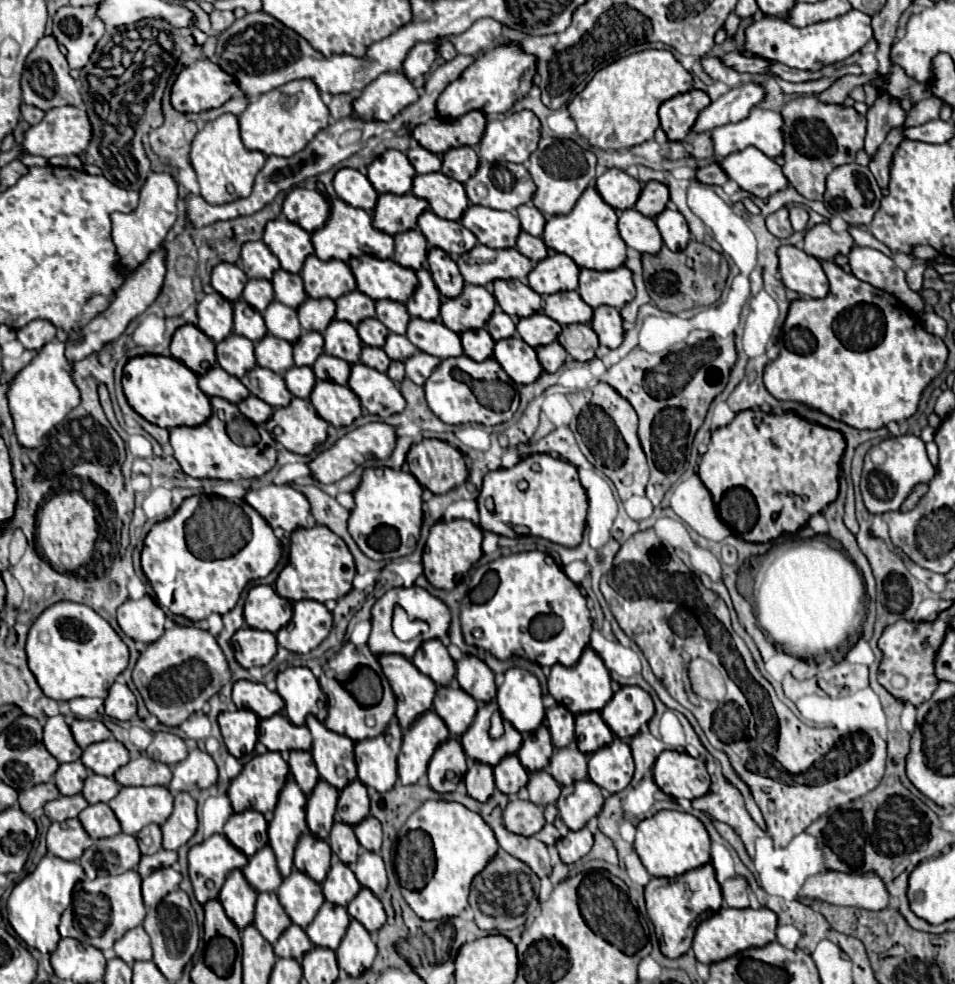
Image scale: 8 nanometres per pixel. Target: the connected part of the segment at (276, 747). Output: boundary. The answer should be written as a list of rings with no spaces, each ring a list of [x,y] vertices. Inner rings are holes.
[[[276,713],[268,719],[260,719],[258,739],[270,751],[280,751],[280,753],[286,753],[292,749],[310,751],[310,745],[312,745],[312,737],[306,725],[294,725],[282,713]]]

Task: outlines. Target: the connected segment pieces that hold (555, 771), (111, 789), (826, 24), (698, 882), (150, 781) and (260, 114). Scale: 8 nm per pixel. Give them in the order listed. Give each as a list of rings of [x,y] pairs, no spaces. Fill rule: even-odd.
[[[574,743],[566,747],[556,747],[546,771],[560,783],[572,785],[574,781],[588,779],[588,755],[584,755]]]
[[[90,773],[90,777],[86,777],[84,781],[82,795],[88,803],[108,803],[112,797],[118,795],[118,791],[120,791],[120,785],[114,779]]]
[[[852,9],[850,13],[836,17],[834,21],[820,21],[808,27],[794,27],[788,23],[786,15],[776,15],[768,17],[764,15],[758,21],[752,21],[744,29],[744,49],[750,55],[784,63],[792,69],[800,71],[820,71],[826,65],[838,63],[848,59],[852,53],[860,51],[868,41],[872,39],[872,27],[870,27],[870,17],[862,11]]]
[[[710,863],[696,867],[692,871],[686,871],[684,875],[672,881],[666,881],[664,877],[652,877],[644,887],[644,897],[646,897],[648,917],[654,923],[654,929],[660,941],[660,951],[672,959],[684,955],[692,947],[692,937],[696,927],[704,919],[714,915],[722,905],[720,885],[716,881],[714,867]]]
[[[146,755],[132,759],[128,765],[114,773],[114,779],[120,785],[168,785],[172,771],[160,761],[152,761]]]
[[[294,79],[248,103],[240,115],[240,135],[246,149],[258,149],[264,155],[292,157],[328,125],[328,115],[328,107],[320,99],[316,83],[312,79]]]

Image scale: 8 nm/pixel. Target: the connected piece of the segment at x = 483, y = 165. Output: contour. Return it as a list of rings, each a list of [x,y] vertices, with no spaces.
[[[480,159],[478,171],[464,183],[466,195],[474,205],[500,209],[500,211],[514,211],[518,205],[524,205],[534,195],[534,181],[524,165],[516,163],[488,163],[486,159]]]

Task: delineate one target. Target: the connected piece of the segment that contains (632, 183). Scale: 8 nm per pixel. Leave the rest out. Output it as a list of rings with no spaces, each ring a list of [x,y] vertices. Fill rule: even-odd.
[[[612,167],[596,179],[596,191],[610,207],[614,207],[616,211],[624,211],[634,207],[642,185],[624,171]]]

